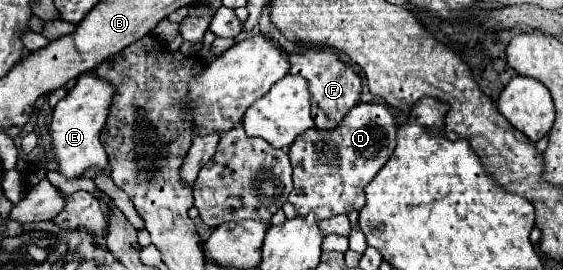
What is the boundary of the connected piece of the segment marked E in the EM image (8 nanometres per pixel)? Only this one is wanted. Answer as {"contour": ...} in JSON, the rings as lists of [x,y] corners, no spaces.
{"contour":[[[84,73],[78,77],[74,89],[70,89],[68,95],[54,107],[50,123],[52,151],[56,153],[54,161],[58,165],[58,173],[64,175],[66,179],[78,179],[90,167],[108,165],[108,155],[100,143],[100,131],[106,123],[106,113],[110,109],[112,95],[114,89],[110,89],[106,81],[98,81],[98,77],[94,77],[92,73]]]}

